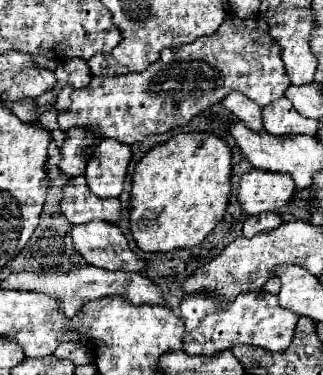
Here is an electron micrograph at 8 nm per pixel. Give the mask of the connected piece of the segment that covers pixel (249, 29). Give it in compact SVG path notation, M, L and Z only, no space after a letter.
M227 17L213 35L199 37L175 49L163 49L159 61L143 73L93 77L85 89L71 93L73 105L68 112L58 115L59 128L62 131L73 126L95 129L103 139L111 137L133 145L143 141L145 135L187 125L197 113L215 105L231 91L239 91L265 107L283 97L291 85L281 53L281 45L271 39L267 23L261 17L237 19L237 23Z

